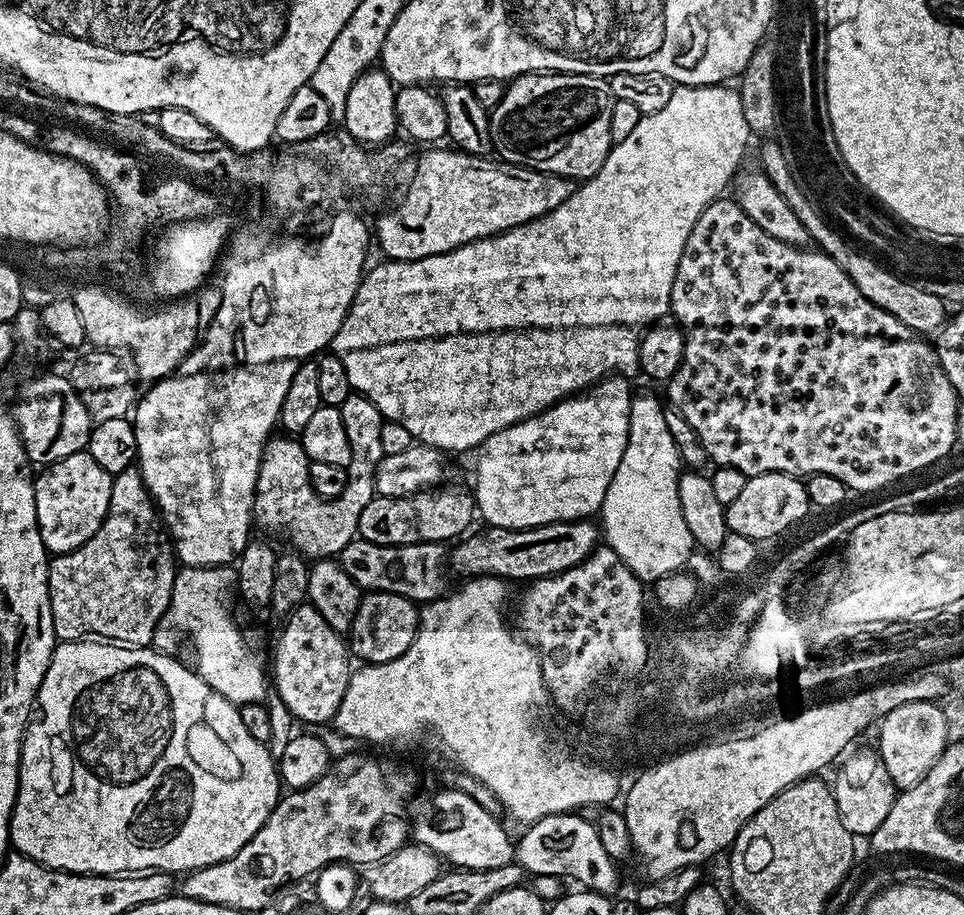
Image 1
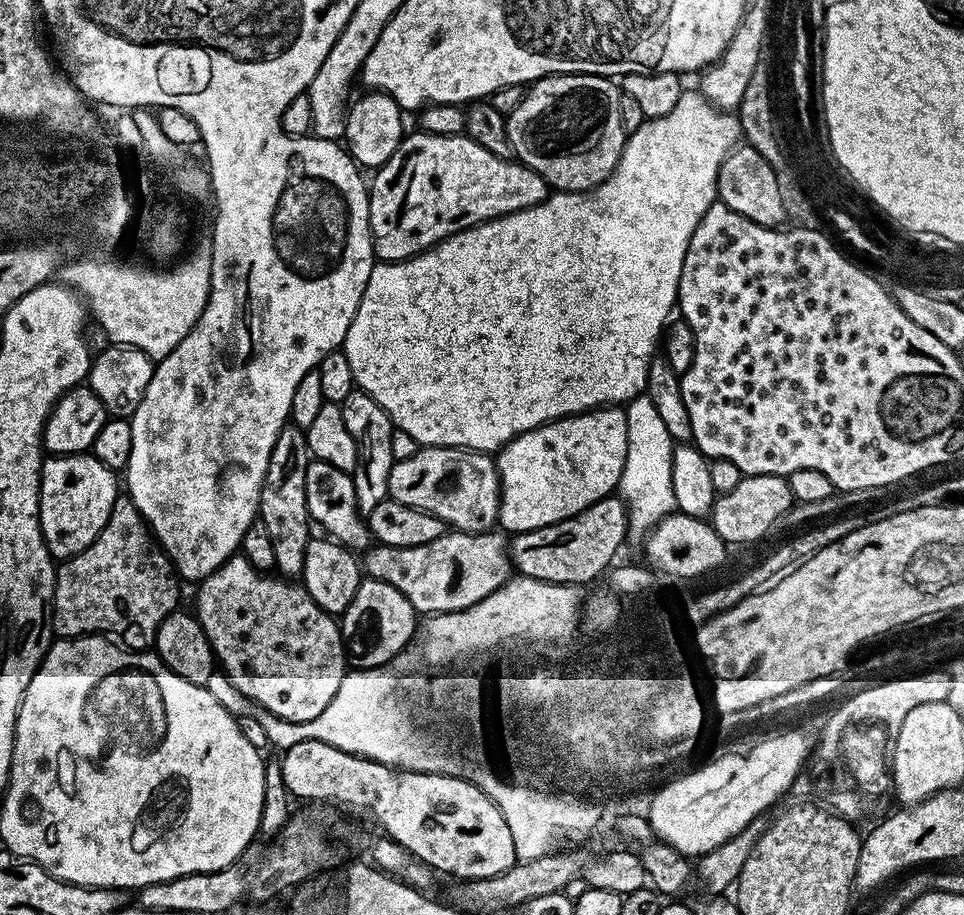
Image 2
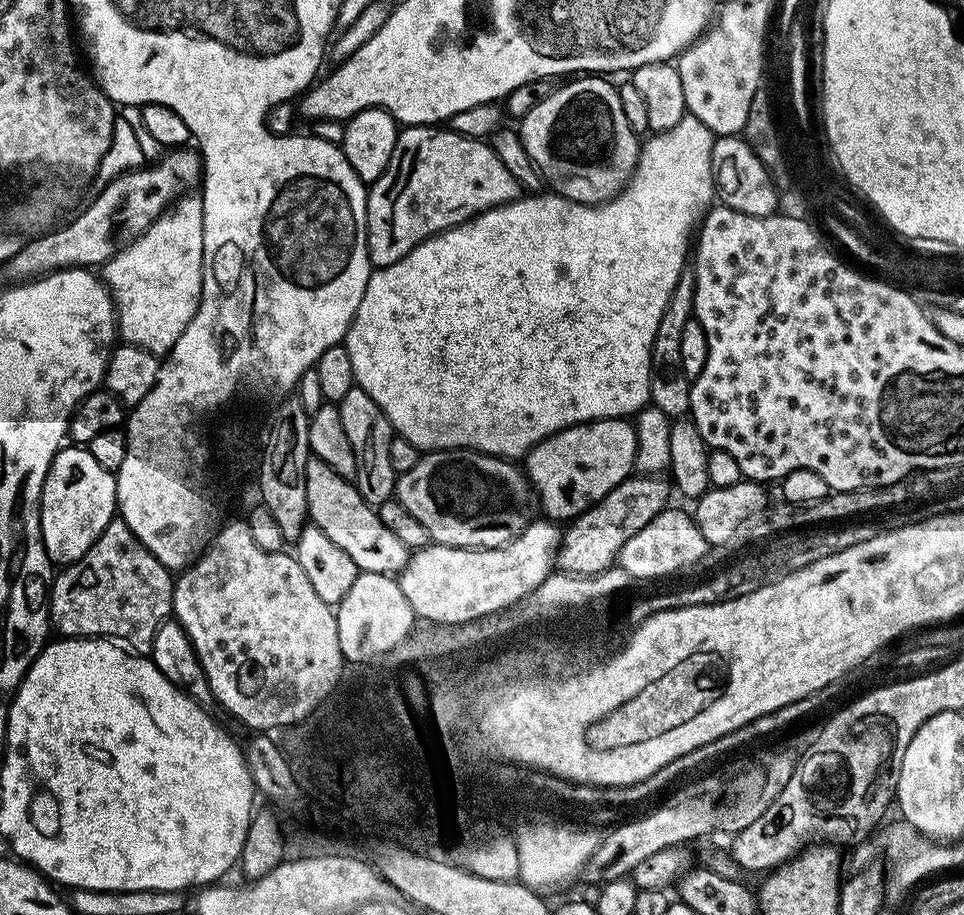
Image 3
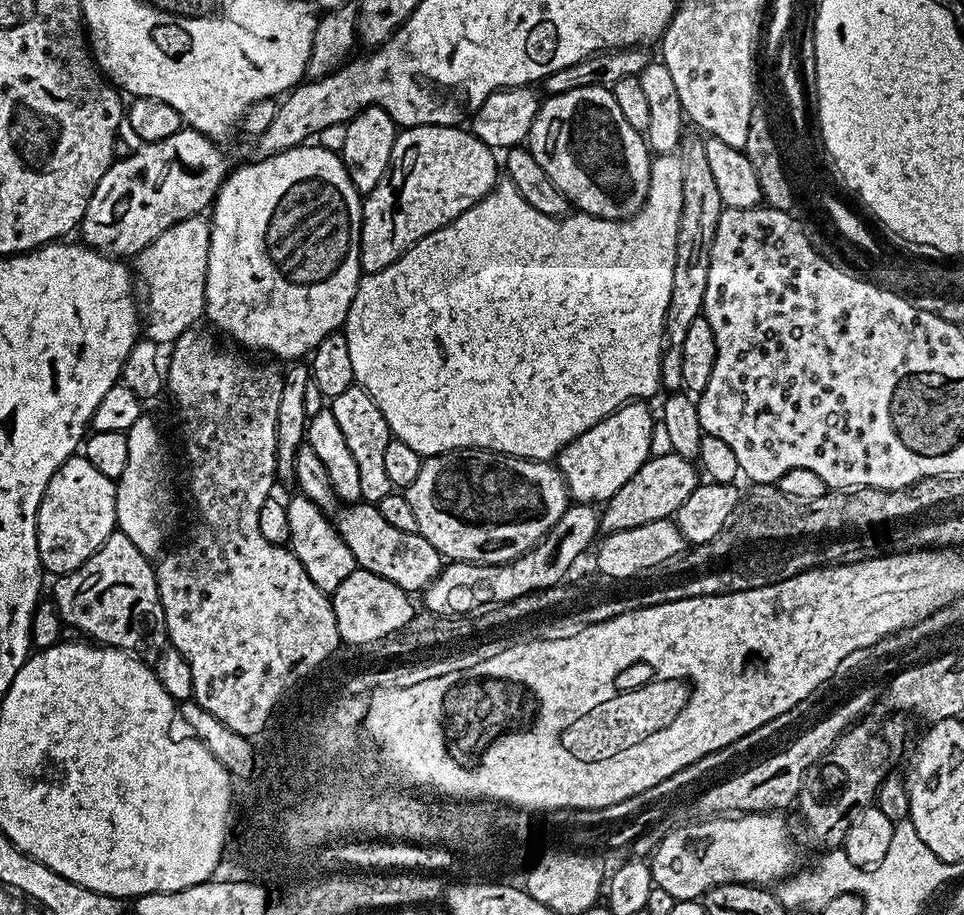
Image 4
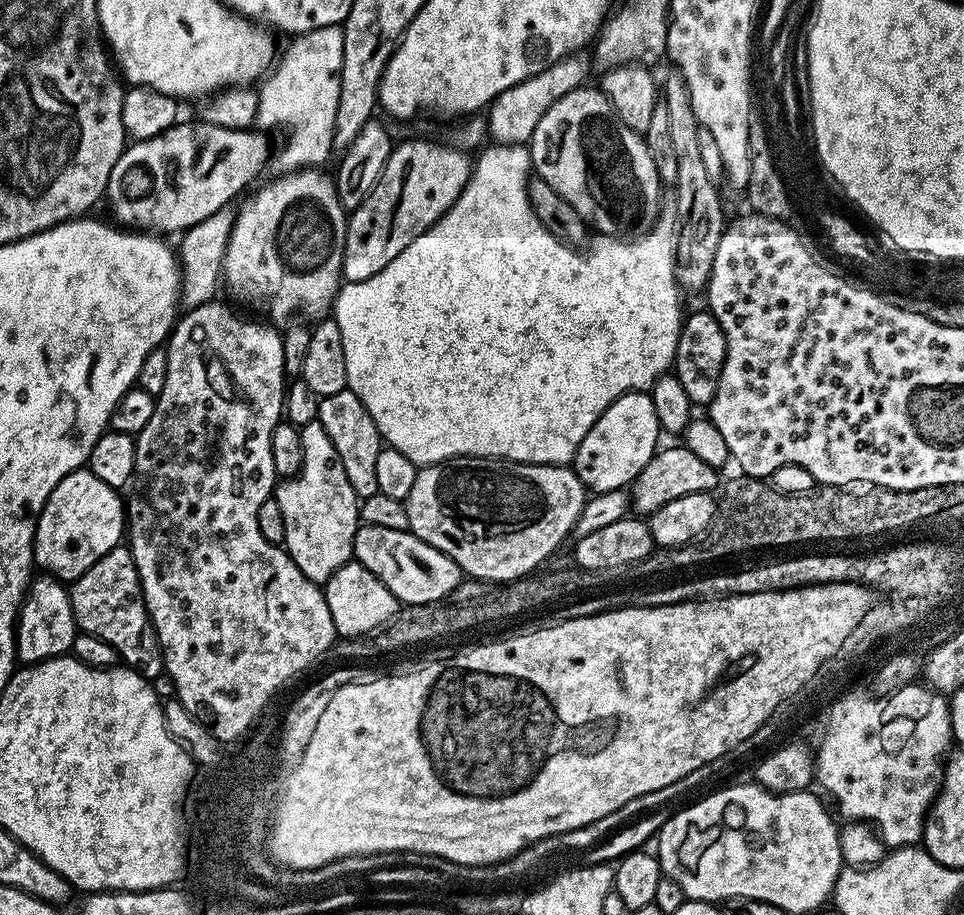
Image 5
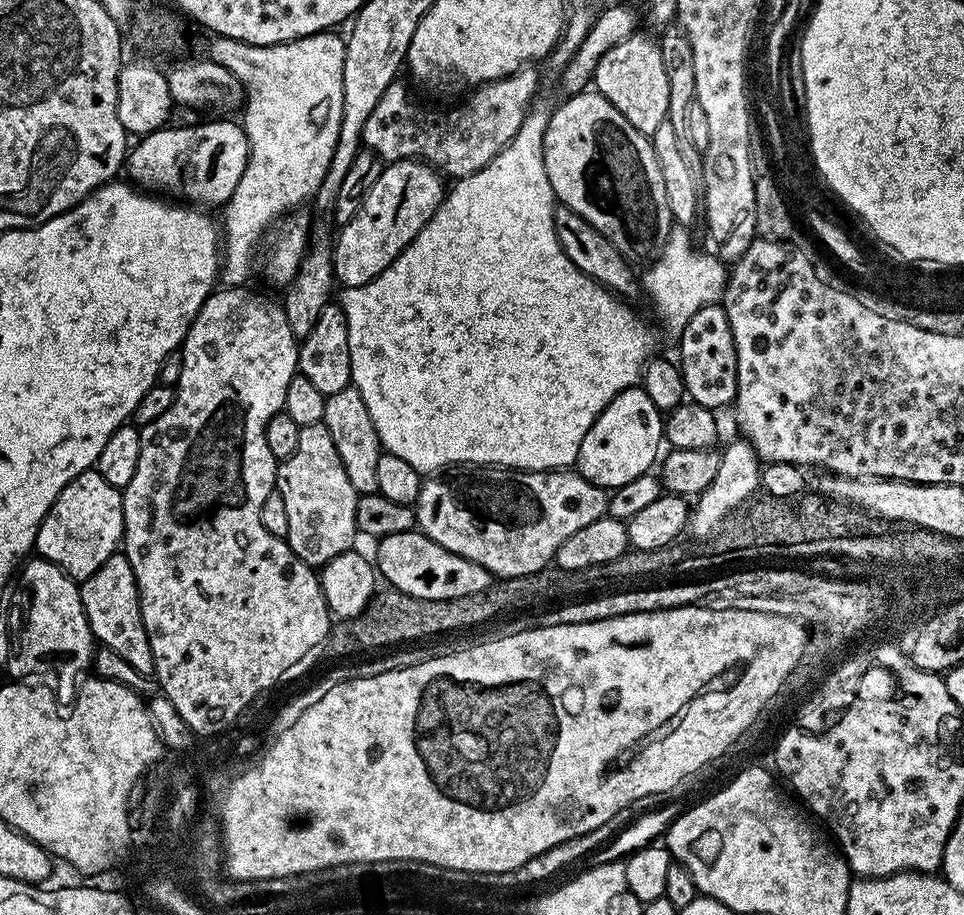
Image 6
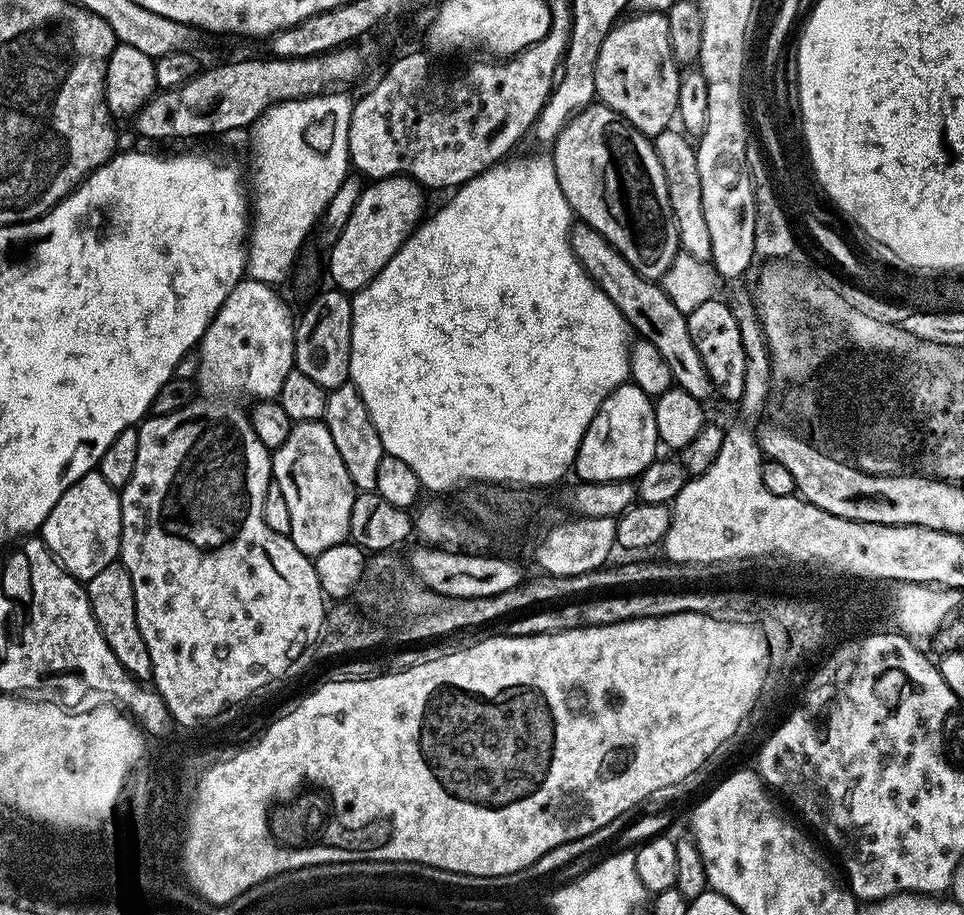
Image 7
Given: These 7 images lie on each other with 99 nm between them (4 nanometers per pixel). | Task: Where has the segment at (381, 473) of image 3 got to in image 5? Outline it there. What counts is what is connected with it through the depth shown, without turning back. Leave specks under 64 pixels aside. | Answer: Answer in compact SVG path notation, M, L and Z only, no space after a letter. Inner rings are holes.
M345 390L319 397L318 419L330 434L330 440L334 442L334 448L346 466L346 474L354 486L356 497L373 496L378 492L378 454L382 447L382 437L370 410L366 410L358 394Z

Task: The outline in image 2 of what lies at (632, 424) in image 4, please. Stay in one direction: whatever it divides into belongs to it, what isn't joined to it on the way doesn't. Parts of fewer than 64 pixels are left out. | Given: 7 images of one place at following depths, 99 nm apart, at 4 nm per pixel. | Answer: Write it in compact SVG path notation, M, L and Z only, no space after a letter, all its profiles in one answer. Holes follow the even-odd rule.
M605 406L593 408L590 412L580 412L577 416L563 416L561 420L552 420L549 424L538 426L529 432L518 434L509 444L505 444L494 456L496 462L496 474L498 477L498 503L500 506L499 527L505 533L515 534L518 532L529 532L542 526L550 526L594 506L598 501L606 496L613 495L617 491L622 470L626 466L626 414L624 408L620 406Z

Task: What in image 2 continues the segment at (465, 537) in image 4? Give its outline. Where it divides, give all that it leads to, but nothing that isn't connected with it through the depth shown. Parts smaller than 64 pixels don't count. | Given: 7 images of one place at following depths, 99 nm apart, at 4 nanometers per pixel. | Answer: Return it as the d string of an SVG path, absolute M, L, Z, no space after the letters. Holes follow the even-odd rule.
M417 447L410 458L393 463L388 495L399 504L437 516L458 532L486 532L495 529L500 518L495 459L466 448Z

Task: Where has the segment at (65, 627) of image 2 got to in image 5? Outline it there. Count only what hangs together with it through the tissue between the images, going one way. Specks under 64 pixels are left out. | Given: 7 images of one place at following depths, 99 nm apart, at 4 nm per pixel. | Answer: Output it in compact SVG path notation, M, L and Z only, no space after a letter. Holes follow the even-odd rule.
M117 546L98 558L98 562L94 562L86 574L71 581L70 595L76 627L81 633L89 632L105 640L110 647L117 648L124 659L121 661L128 666L139 666L145 677L161 675L162 649L156 641L156 628L148 618L148 607L144 605L144 591L136 560L127 547Z

